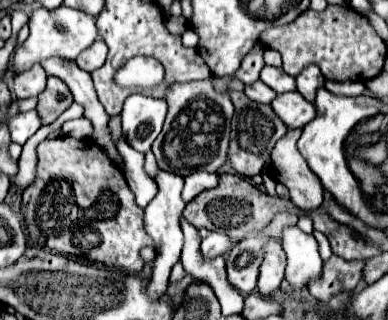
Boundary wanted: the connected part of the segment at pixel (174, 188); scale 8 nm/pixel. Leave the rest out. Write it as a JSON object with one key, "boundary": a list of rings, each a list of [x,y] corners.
{"boundary":[[[159,170],[155,176],[155,182],[159,186],[157,196],[149,202],[149,206],[145,208],[145,230],[147,234],[155,240],[155,262],[153,262],[153,274],[151,274],[151,284],[149,284],[149,296],[151,298],[159,298],[169,284],[169,272],[173,268],[175,262],[179,262],[179,254],[183,248],[183,234],[181,234],[181,212],[185,208],[185,202],[181,198],[181,190],[183,190],[183,178],[173,174],[173,172],[163,172]]]}

